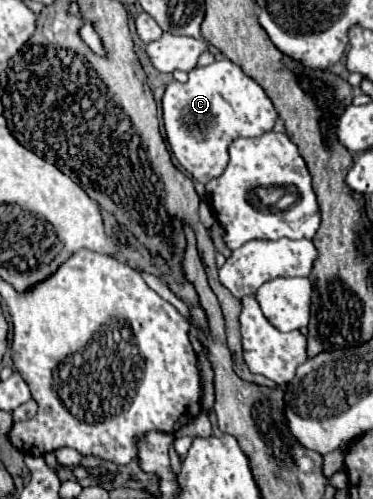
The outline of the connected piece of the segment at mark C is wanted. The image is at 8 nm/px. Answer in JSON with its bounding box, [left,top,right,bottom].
[162,59,276,183]

